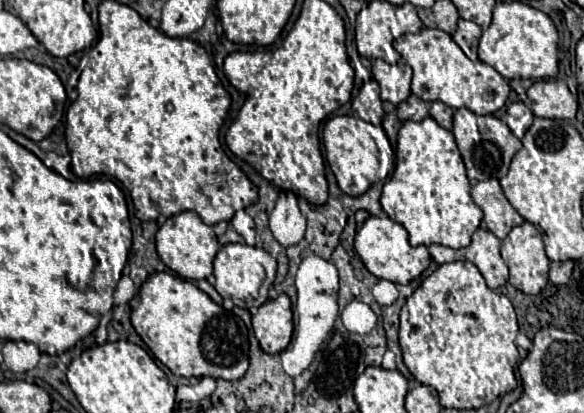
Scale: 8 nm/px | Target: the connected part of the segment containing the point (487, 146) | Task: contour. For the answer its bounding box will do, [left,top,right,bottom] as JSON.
[452,108,522,180]

